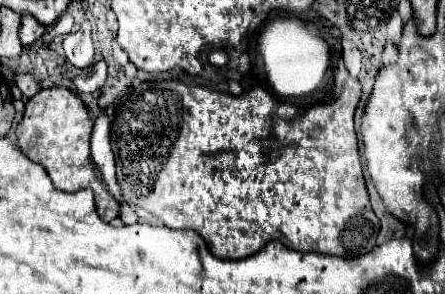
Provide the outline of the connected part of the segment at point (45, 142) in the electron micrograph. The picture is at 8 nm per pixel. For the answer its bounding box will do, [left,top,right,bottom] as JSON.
[16,88,120,222]

